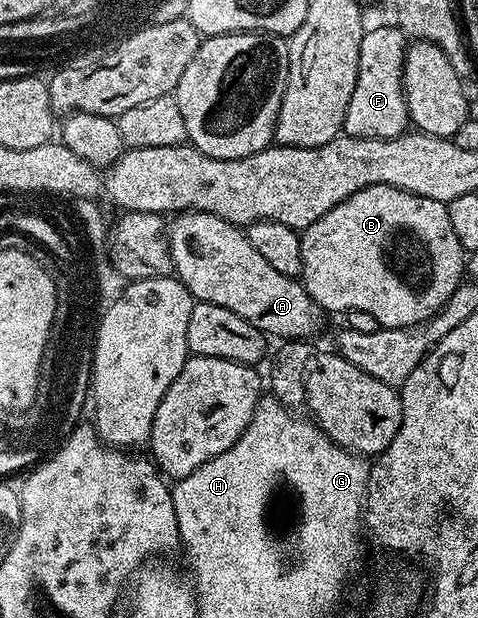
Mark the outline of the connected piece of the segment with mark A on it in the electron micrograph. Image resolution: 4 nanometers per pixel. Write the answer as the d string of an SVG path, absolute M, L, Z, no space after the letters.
M182 212L174 215L169 228L169 248L173 258L173 271L181 285L193 295L194 301L215 306L227 306L239 318L251 322L264 332L266 337L282 336L282 341L313 338L321 328L323 309L307 294L304 283L300 279L284 276L251 246L248 235L230 220L219 218L206 212Z

